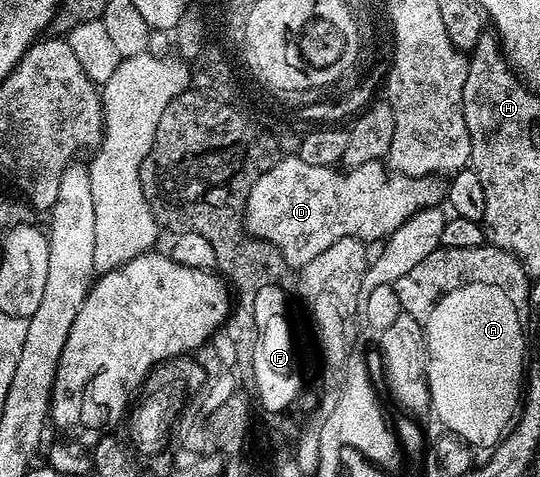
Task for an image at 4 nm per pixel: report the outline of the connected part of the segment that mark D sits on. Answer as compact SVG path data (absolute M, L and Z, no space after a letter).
M295 154L289 156L261 174L253 186L245 223L251 235L277 246L293 270L313 262L321 250L329 250L333 242L346 236L356 236L364 242L382 241L409 217L423 208L442 205L445 200L445 184L438 175L392 174L383 160L340 170L301 162Z

